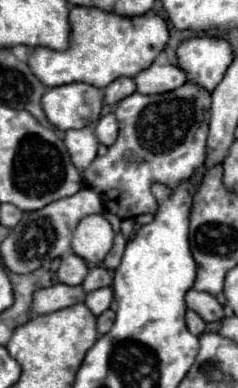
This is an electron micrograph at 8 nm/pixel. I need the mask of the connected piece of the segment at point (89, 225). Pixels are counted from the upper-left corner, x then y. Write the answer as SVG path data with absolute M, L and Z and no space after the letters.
M88 215L72 235L72 251L88 263L100 263L110 251L112 241L114 231L108 219L104 215Z

